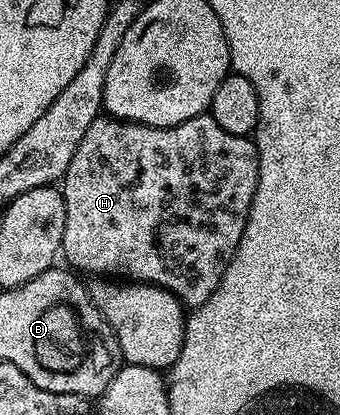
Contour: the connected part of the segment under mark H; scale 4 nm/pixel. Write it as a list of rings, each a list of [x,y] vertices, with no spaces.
[[[209,114],[188,118],[188,122],[180,122],[174,128],[129,126],[124,122],[111,122],[105,119],[96,119],[92,126],[88,126],[68,170],[60,181],[60,191],[66,207],[61,255],[64,260],[66,256],[65,263],[79,273],[91,272],[94,276],[127,276],[130,282],[163,288],[187,309],[196,309],[204,302],[208,302],[211,294],[218,289],[220,278],[238,249],[238,243],[246,229],[246,221],[250,219],[250,207],[258,189],[258,148],[250,136],[228,134],[228,130],[219,126]]]

